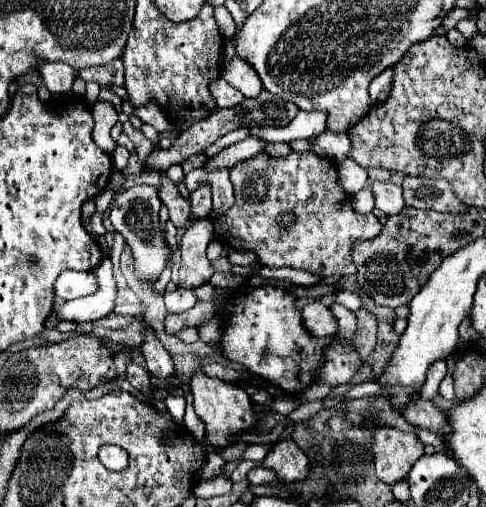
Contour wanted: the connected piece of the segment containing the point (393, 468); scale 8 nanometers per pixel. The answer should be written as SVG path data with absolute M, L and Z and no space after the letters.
M388 426L374 430L374 466L378 480L390 486L404 480L422 454L424 444L416 434Z

